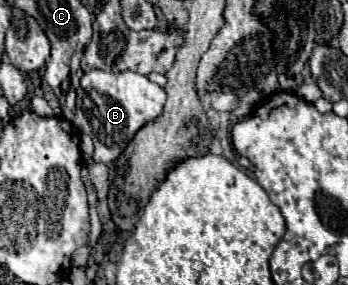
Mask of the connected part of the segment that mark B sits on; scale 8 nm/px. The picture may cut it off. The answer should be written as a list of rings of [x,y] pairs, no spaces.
[[[88,71],[80,79],[80,89],[76,91],[76,121],[74,125],[92,137],[94,141],[94,161],[112,163],[124,151],[124,147],[134,139],[136,131],[144,123],[154,121],[162,115],[166,103],[166,91],[152,83],[148,77],[124,71],[124,73],[106,73],[106,71]]]

